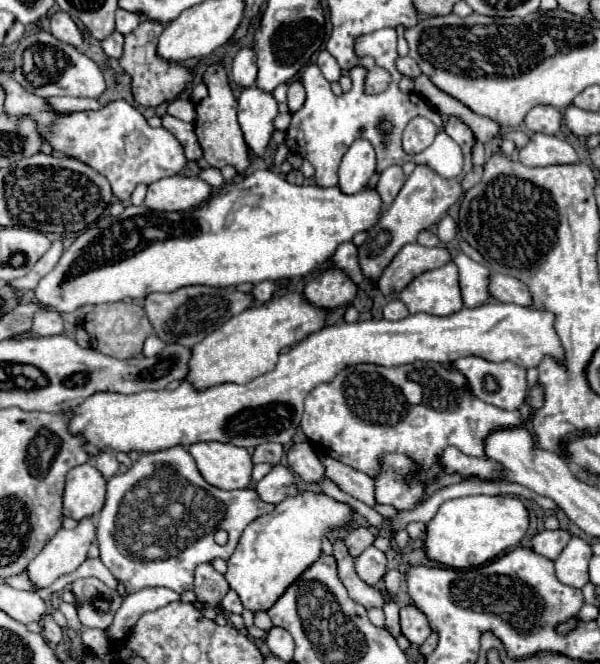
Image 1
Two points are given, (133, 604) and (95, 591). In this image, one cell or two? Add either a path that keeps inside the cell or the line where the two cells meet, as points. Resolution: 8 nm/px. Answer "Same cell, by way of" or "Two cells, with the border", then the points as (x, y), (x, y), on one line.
Two cells, with the border (105, 630), (114, 622), (114, 617), (116, 616), (118, 609), (120, 609), (120, 607), (122, 606), (125, 597)

